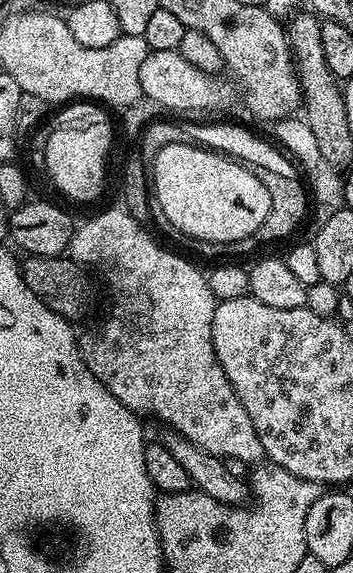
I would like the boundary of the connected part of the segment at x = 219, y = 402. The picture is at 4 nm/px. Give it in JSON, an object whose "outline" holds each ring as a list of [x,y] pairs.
{"outline":[[[118,207],[97,213],[90,221],[82,225],[80,222],[74,228],[68,256],[86,270],[94,269],[109,288],[109,314],[105,322],[90,333],[80,334],[83,363],[87,363],[91,375],[95,375],[95,379],[99,379],[99,383],[138,418],[154,417],[162,421],[167,428],[173,429],[169,431],[205,453],[230,462],[242,461],[248,467],[256,466],[266,460],[263,443],[259,443],[259,435],[255,435],[255,427],[251,427],[251,418],[243,411],[243,403],[239,403],[239,395],[235,395],[215,355],[211,319],[215,319],[218,300],[211,291],[209,278],[187,258],[164,249],[141,225],[144,224],[138,218]]]}

